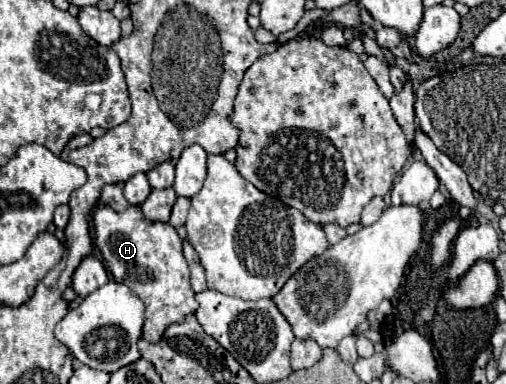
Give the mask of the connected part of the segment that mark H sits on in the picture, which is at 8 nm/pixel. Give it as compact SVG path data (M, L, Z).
M101 206L93 212L93 230L97 248L101 250L107 268L111 268L113 278L127 284L145 304L145 340L159 342L171 324L181 324L187 314L197 312L181 238L169 222L145 220L139 206L129 206L125 212L115 212L109 206Z

